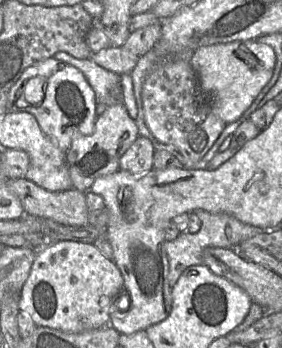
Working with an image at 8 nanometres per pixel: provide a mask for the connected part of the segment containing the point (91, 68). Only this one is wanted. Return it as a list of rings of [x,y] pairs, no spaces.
[[[57,52],[53,58],[77,68],[92,87],[97,104],[110,106],[121,102],[119,75],[89,59],[77,59],[66,52]]]

